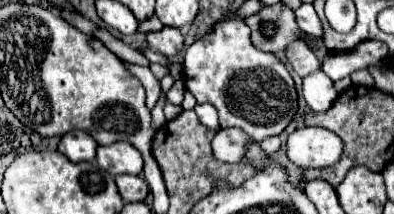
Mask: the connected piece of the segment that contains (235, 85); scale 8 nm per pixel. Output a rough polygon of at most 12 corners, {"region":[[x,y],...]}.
{"region":[[242,19],[186,49],[184,85],[222,127],[280,135],[294,79]]}

